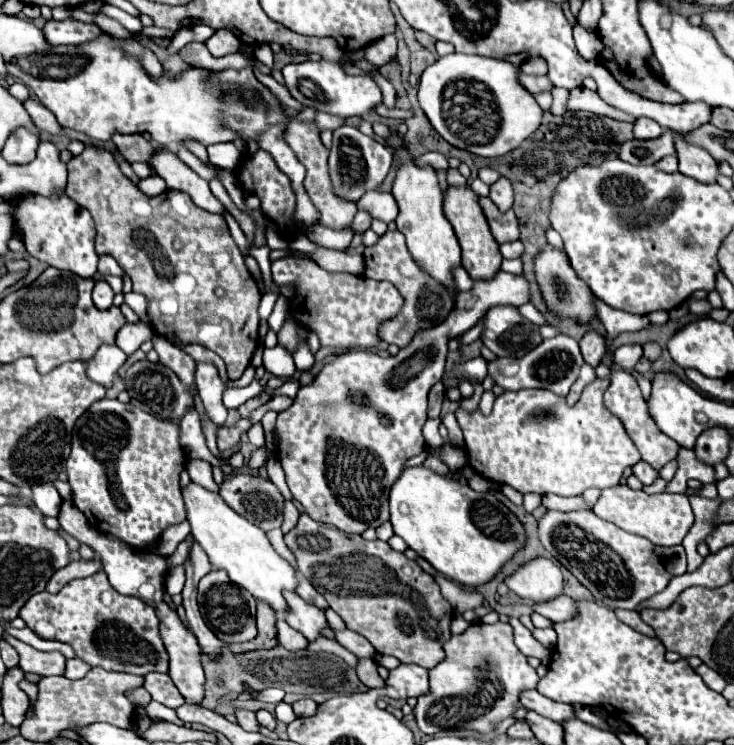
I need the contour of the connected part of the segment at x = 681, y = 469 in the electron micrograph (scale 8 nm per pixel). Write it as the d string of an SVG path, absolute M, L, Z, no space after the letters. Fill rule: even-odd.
M680 448L678 456L676 456L676 462L678 462L676 476L668 482L664 492L680 492L682 494L686 490L686 482L692 480L692 478L702 482L702 484L714 482L714 468L710 464L704 464L704 462L696 460L692 450Z

